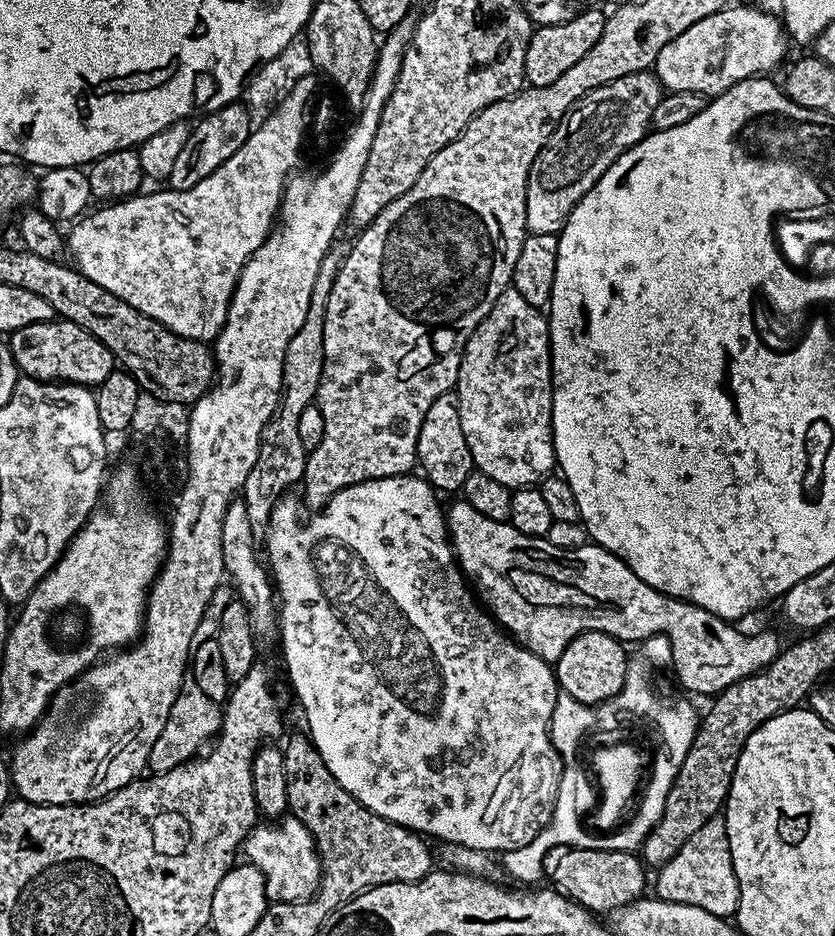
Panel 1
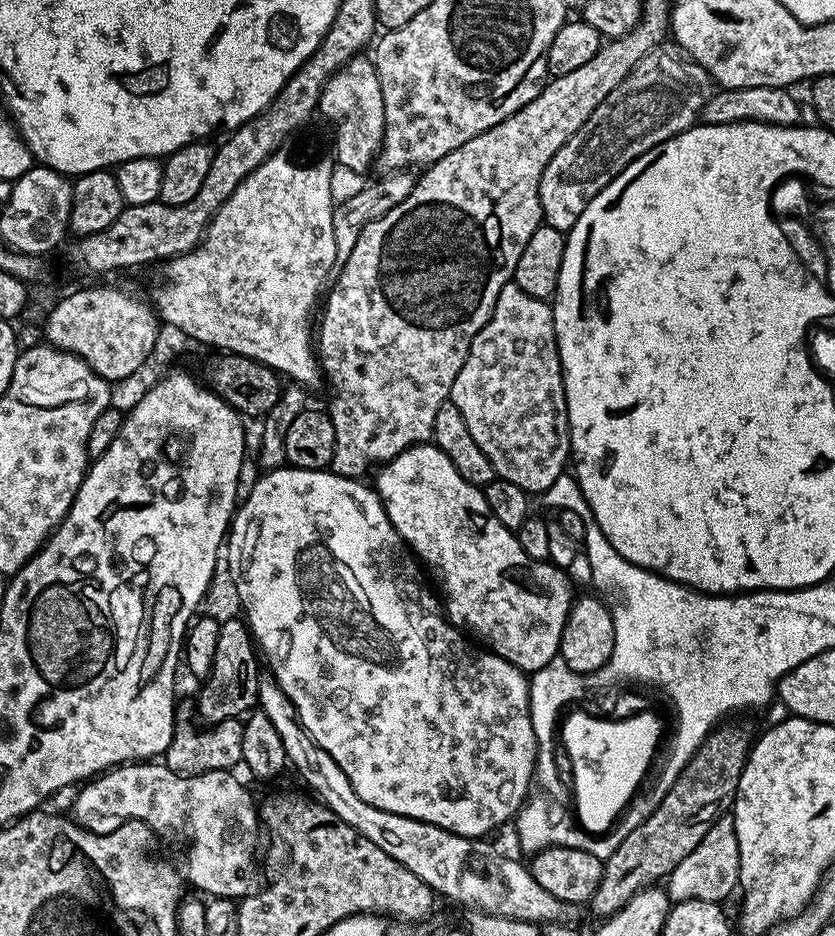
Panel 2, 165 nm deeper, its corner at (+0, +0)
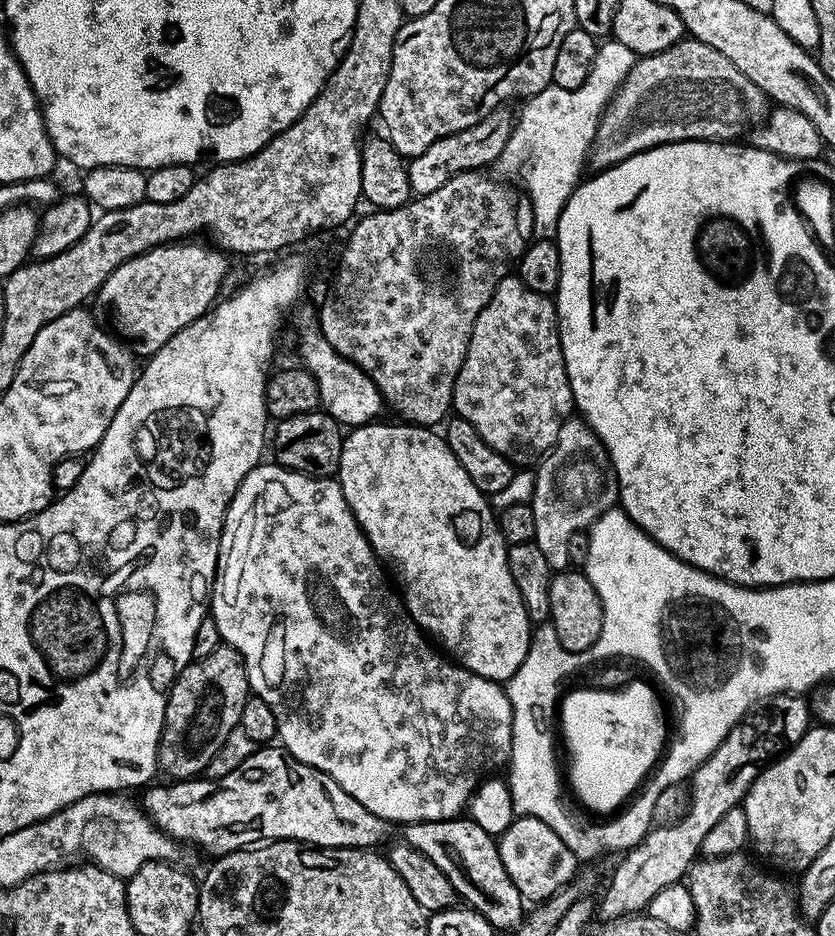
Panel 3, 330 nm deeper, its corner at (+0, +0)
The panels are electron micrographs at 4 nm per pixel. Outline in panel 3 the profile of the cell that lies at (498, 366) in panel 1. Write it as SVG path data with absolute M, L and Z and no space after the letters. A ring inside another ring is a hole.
M509 274L503 276L498 282L498 286L490 298L490 302L478 314L478 318L474 322L474 330L470 334L470 342L466 350L466 358L462 362L462 370L458 374L456 385L452 391L452 408L454 409L455 415L466 418L466 422L470 422L470 426L474 426L474 430L478 430L478 434L482 438L482 442L486 442L486 446L498 450L498 454L505 456L514 466L535 465L537 462L543 460L553 448L557 447L556 439L558 438L558 430L562 430L564 421L569 419L574 405L572 403L570 382L568 381L566 366L564 365L556 306L549 297L530 290L530 286L526 286L520 281L519 275Z

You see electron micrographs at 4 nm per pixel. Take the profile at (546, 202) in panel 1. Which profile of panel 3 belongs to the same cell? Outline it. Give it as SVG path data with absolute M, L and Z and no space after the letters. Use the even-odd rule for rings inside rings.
M691 38L680 40L674 46L658 54L650 54L637 59L636 65L626 74L620 89L612 95L607 108L600 116L600 125L594 134L592 148L588 152L587 163L593 169L613 168L618 162L639 152L657 148L660 144L676 144L680 140L718 140L732 142L749 131L753 126L764 123L770 111L768 96L737 70L714 46Z

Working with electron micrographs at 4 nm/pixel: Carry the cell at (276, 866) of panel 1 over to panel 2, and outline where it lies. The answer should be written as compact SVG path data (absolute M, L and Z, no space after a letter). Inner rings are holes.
M133 762L110 768L87 781L79 789L72 804L71 815L80 827L89 830L105 829L108 816L120 816L121 821L138 820L155 833L180 830L188 836L185 879L208 898L243 898L248 895L248 871L252 868L252 855L258 848L257 801L240 785L240 780L228 770L210 770L197 776L183 776L170 770L163 762Z

